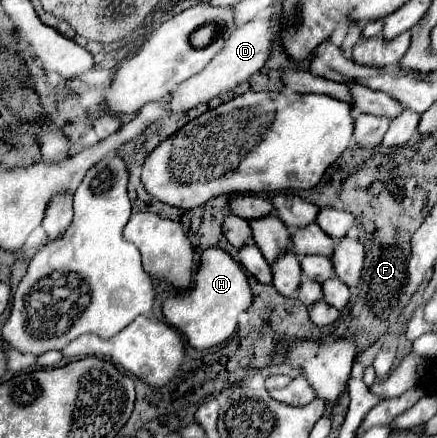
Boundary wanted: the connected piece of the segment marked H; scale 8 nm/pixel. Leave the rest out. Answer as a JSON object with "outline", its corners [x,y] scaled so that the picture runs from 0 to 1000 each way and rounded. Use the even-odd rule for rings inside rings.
{"outline":[[[474,566],[460,580],[460,603],[451,612],[442,658],[432,667],[382,680],[373,694],[373,717],[382,726],[382,740],[405,749],[442,795],[469,799],[515,781],[538,758],[542,721],[565,708],[574,689],[579,667],[556,621],[556,607],[538,598],[515,571]]]}

